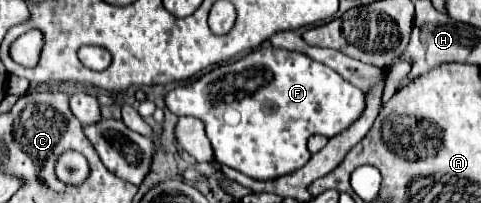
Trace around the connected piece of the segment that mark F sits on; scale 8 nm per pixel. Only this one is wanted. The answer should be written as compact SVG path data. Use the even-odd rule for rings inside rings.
M262 46L236 62L222 64L202 78L168 92L166 106L176 116L194 116L204 120L208 126L206 134L214 148L214 158L220 164L226 164L254 180L274 180L276 176L284 176L302 168L310 160L310 152L306 148L310 136L322 134L332 138L350 128L362 116L366 100L362 90L348 84L332 68L298 52Z

